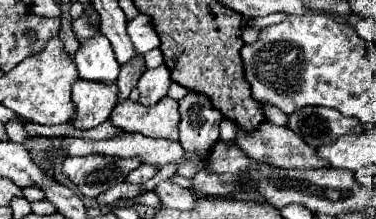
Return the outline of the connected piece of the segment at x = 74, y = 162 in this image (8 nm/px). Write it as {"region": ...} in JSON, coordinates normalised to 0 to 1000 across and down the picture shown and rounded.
{"region":[[[229,703],[176,721],[170,795],[202,840],[218,895],[255,904],[314,831],[330,831],[335,795],[372,749],[367,721],[271,721],[271,703]]]}

